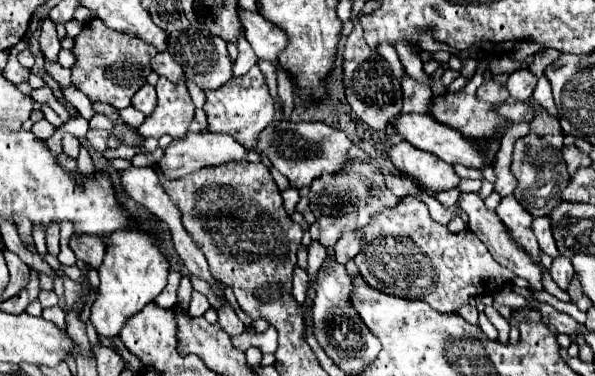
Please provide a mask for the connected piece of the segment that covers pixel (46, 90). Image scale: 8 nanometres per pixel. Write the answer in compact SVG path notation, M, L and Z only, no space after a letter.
M42 86L42 88L38 88L38 90L32 90L32 92L30 92L30 98L34 98L34 102L38 102L38 104L46 104L46 106L50 106L50 108L52 108L61 118L63 123L70 119L67 110L61 106L56 98L54 98L50 86Z

